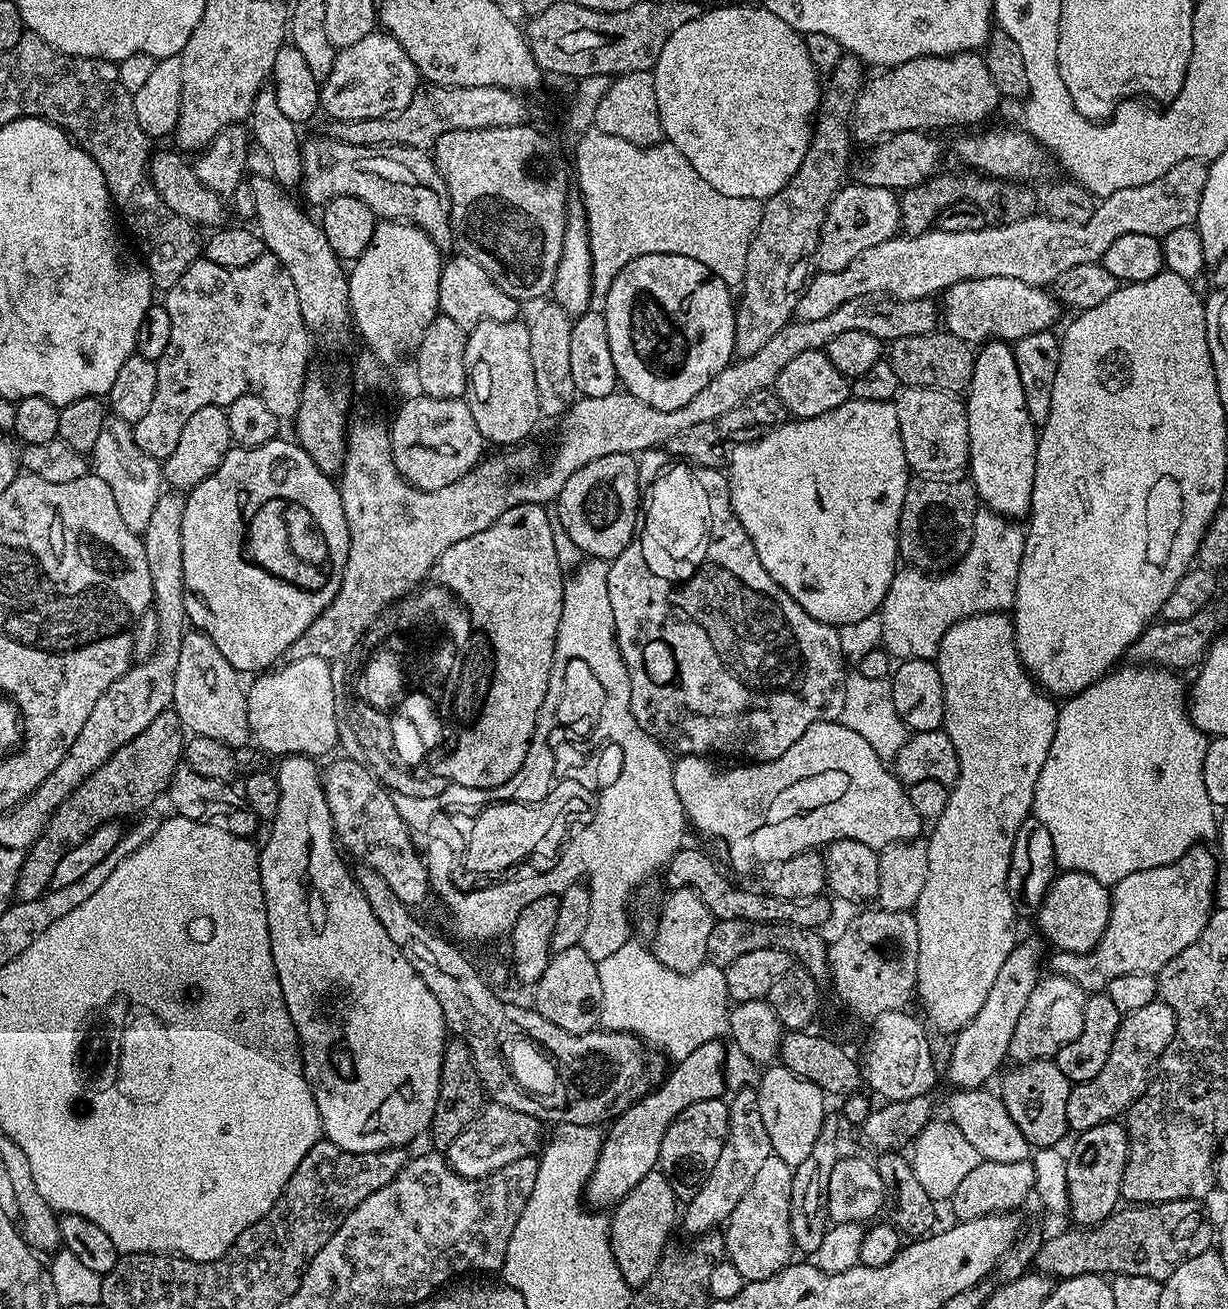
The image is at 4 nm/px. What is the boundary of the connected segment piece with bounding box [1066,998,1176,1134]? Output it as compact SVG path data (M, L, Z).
M1157 998L1150 1006L1142 1006L1139 1010L1127 1013L1118 1026L1118 1034L1114 1034L1114 1046L1110 1050L1110 1058L1106 1058L1106 1066L1098 1078L1090 1078L1090 1082L1072 1084L1068 1089L1066 1102L1066 1118L1068 1127L1079 1134L1090 1130L1107 1120L1123 1117L1132 1103L1144 1094L1154 1069L1159 1065L1160 1057L1170 1046L1176 1033L1176 1015L1170 1006Z

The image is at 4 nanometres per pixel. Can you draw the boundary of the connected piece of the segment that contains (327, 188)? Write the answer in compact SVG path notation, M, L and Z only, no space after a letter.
M323 138L312 140L303 145L304 179L302 189L304 196L312 204L323 206L334 198L349 196L358 198L370 206L370 210L381 221L403 222L422 229L436 247L447 250L453 247L452 215L450 214L450 198L446 190L446 182L436 168L435 159L422 148L371 148L370 146L354 146L341 140Z

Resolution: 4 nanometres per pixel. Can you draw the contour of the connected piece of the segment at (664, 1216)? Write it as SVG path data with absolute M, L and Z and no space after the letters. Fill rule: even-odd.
M653 1170L622 1198L610 1212L608 1237L614 1254L614 1262L618 1262L618 1270L622 1270L622 1278L628 1287L635 1290L651 1278L658 1262L669 1247L668 1235L672 1227L678 1224L678 1201L670 1182L666 1182L664 1173Z

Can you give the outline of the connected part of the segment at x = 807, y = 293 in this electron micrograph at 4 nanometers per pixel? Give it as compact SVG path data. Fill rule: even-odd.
M1185 158L1178 162L1178 166L1170 166L1162 178L1154 178L1146 186L1134 186L1126 190L1118 190L1114 194L1103 197L1097 203L1094 214L1086 222L1062 222L1050 218L1047 214L1033 214L1019 220L1002 224L993 223L994 226L986 226L982 230L969 230L963 234L950 234L939 230L929 230L909 236L897 234L891 240L878 242L878 246L870 246L846 270L834 270L833 272L817 271L809 279L804 287L804 293L798 298L796 307L796 320L813 320L814 318L826 318L833 310L838 310L851 300L872 298L877 294L887 294L898 300L922 300L931 297L932 292L943 293L950 286L954 286L963 280L974 278L1018 278L1018 282L1026 282L1033 286L1050 286L1070 266L1082 266L1103 261L1106 250L1122 234L1150 234L1162 238L1170 234L1170 230L1187 228L1195 225L1198 218L1198 210L1202 202L1202 190L1206 190L1206 178L1208 177L1208 164L1202 160Z

